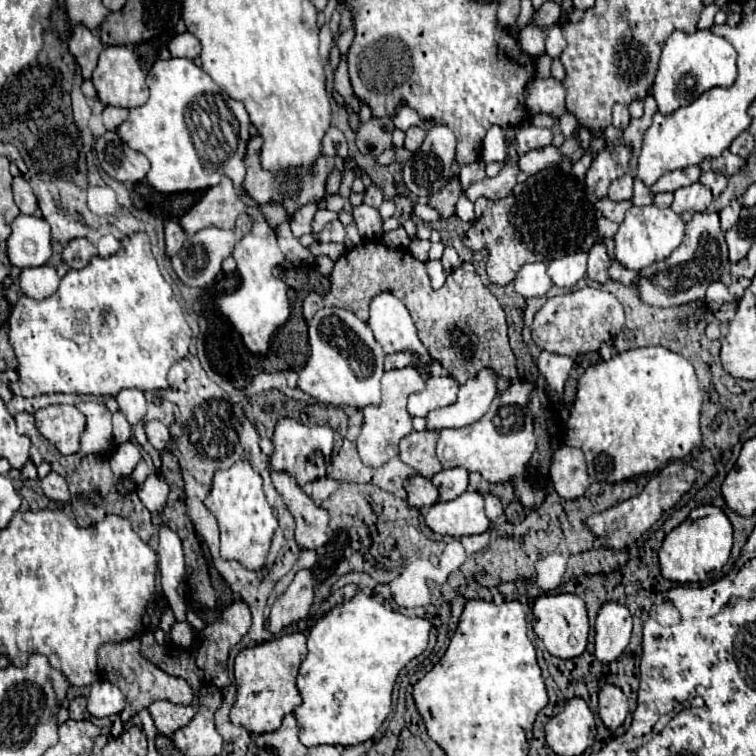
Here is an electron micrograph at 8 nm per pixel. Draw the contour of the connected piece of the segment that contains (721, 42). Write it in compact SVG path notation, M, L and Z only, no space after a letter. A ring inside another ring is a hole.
M710 28L696 30L692 34L674 30L662 48L660 68L652 86L652 96L658 102L658 110L662 114L670 114L670 110L690 104L694 98L710 90L710 86L730 86L736 74L736 50L728 40L716 36Z

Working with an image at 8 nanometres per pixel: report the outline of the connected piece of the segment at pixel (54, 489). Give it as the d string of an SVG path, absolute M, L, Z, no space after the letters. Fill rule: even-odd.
M50 472L44 480L42 480L42 490L44 494L50 498L50 500L56 500L56 502L68 502L70 500L70 490L68 490L68 484L66 480L56 474L56 472Z

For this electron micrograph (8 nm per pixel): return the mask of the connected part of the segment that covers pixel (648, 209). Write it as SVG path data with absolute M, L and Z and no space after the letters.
M632 206L624 222L620 224L614 242L616 242L616 260L628 270L642 270L654 262L666 260L684 238L684 222L672 208L650 206Z

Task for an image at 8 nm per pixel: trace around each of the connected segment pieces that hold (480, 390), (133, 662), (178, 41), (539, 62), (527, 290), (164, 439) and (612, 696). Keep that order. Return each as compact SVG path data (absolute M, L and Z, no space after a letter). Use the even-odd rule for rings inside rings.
M482 368L474 378L458 390L458 400L446 408L432 410L428 418L428 430L442 430L446 426L468 426L480 420L490 402L498 396L498 374L490 368Z
M140 636L128 638L124 642L110 642L100 646L98 672L104 674L104 678L108 680L118 680L118 688L126 696L126 706L120 712L122 720L130 720L134 714L138 714L142 708L148 708L156 700L170 700L182 706L188 706L192 702L192 690L186 680L162 672L158 666L154 666L140 654Z
M184 32L184 34L178 34L178 36L174 36L170 40L168 50L176 58L190 58L190 60L194 60L194 58L200 56L200 42L198 42L198 38L194 34Z
M543 54L536 60L535 76L537 78L548 78L551 74L552 58L547 54Z
M544 262L524 264L520 268L520 272L516 274L514 286L516 286L516 292L522 294L524 298L544 296L550 290L550 286L552 286L550 276L546 274L546 264Z
M152 420L144 424L144 432L148 436L148 442L156 448L156 450L164 450L166 444L170 442L170 432L168 428L160 422L160 420Z
M604 684L598 694L598 714L606 728L616 730L628 714L628 698L614 684Z

